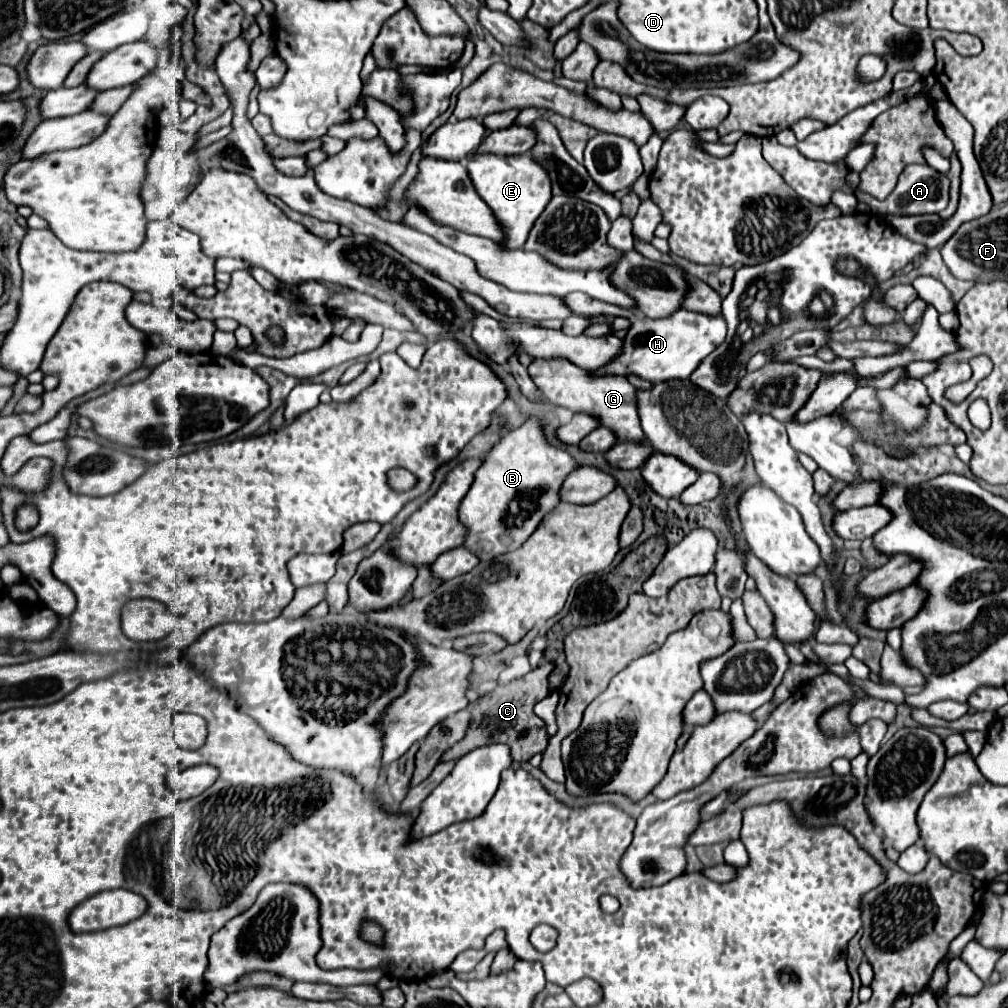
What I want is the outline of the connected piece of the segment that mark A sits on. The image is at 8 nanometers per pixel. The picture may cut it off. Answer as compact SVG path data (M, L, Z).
M907 165L899 175L899 183L895 191L887 197L887 201L877 201L875 211L881 215L921 215L921 213L939 213L949 203L949 179L947 175L935 171L929 165Z

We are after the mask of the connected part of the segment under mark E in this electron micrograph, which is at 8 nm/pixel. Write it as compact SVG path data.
M469 153L467 171L477 187L477 193L493 207L493 213L505 227L509 227L509 247L521 249L533 223L551 201L551 179L531 155L493 155L493 153Z

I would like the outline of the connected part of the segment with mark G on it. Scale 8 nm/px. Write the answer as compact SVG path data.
M551 357L551 359L533 359L527 367L533 383L543 391L543 395L561 407L577 411L589 411L589 415L597 415L601 419L601 425L613 427L621 439L643 439L637 405L635 405L635 387L627 381L623 375L593 375L591 371L585 371L571 363L565 357Z

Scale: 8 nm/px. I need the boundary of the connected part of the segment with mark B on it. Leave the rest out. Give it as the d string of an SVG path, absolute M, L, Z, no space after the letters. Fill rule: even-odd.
M529 417L521 427L505 433L501 437L501 441L487 453L483 465L475 473L475 481L473 481L467 497L461 501L459 519L461 519L461 523L465 523L465 527L469 527L465 545L473 547L473 551L477 551L477 555L481 555L481 561L489 561L501 553L519 549L533 535L533 531L537 529L541 519L553 507L557 507L557 503L561 501L559 489L561 489L565 477L571 471L575 471L577 467L579 467L579 463L567 451L553 447L545 439L545 429L543 429L543 423L539 417Z

